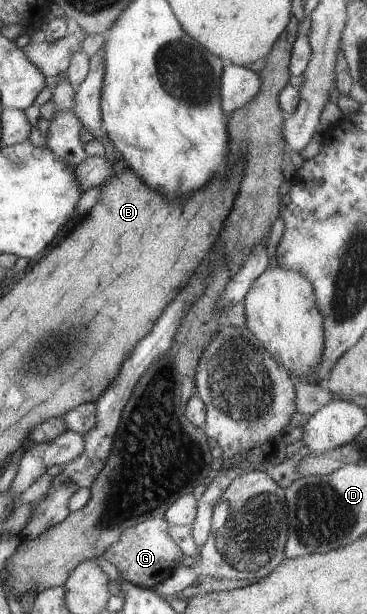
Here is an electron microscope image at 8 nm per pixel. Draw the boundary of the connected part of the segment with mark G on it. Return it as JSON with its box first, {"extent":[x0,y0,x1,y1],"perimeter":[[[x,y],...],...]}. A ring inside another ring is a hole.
{"extent":[101,516,184,592],"perimeter":[[[163,516],[148,518],[123,530],[119,540],[108,546],[101,557],[111,566],[115,566],[118,574],[121,574],[127,582],[136,585],[141,592],[151,589],[173,573],[180,566],[181,558],[184,556],[179,546],[171,540],[169,527],[170,524]]]}

